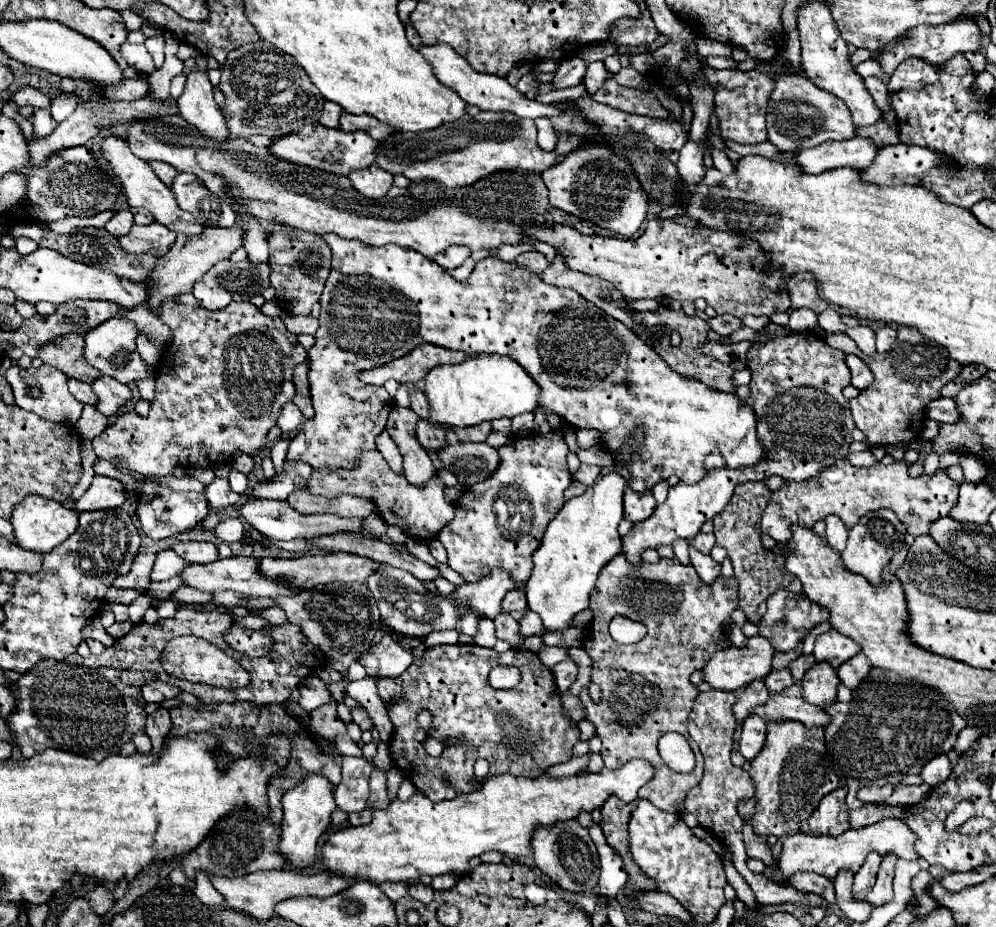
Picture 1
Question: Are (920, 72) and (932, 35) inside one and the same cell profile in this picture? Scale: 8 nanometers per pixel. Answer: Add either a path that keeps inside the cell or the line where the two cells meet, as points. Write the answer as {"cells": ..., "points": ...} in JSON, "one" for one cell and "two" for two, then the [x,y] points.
{"cells":"two","points":[[891,75],[902,62],[909,61],[909,59],[919,58],[921,61],[928,62],[929,65],[939,65]]}

